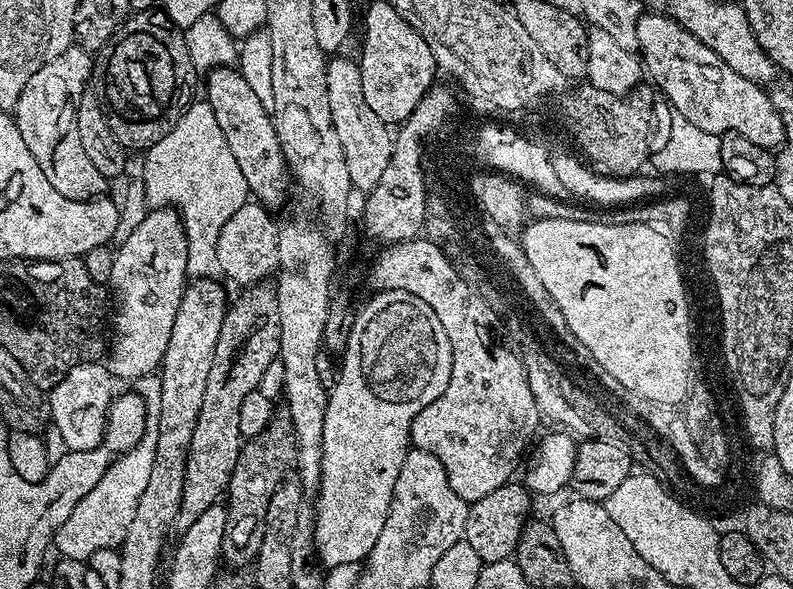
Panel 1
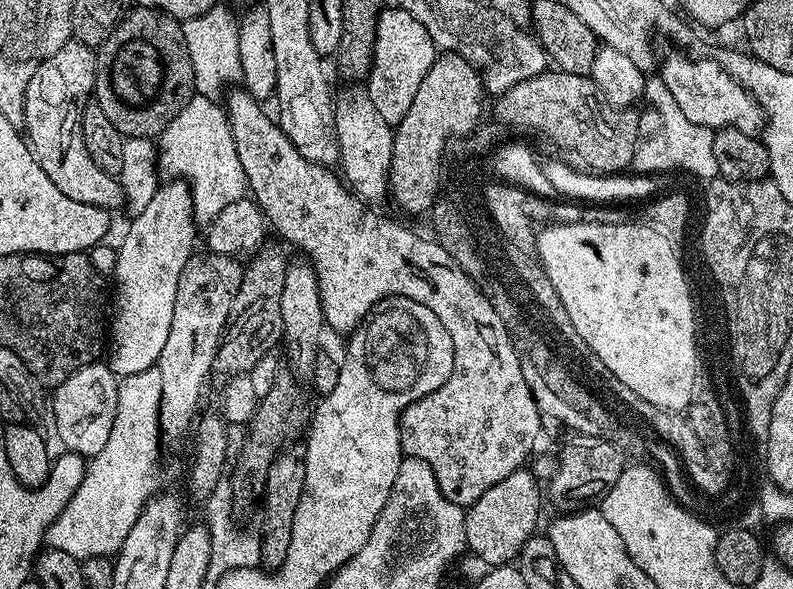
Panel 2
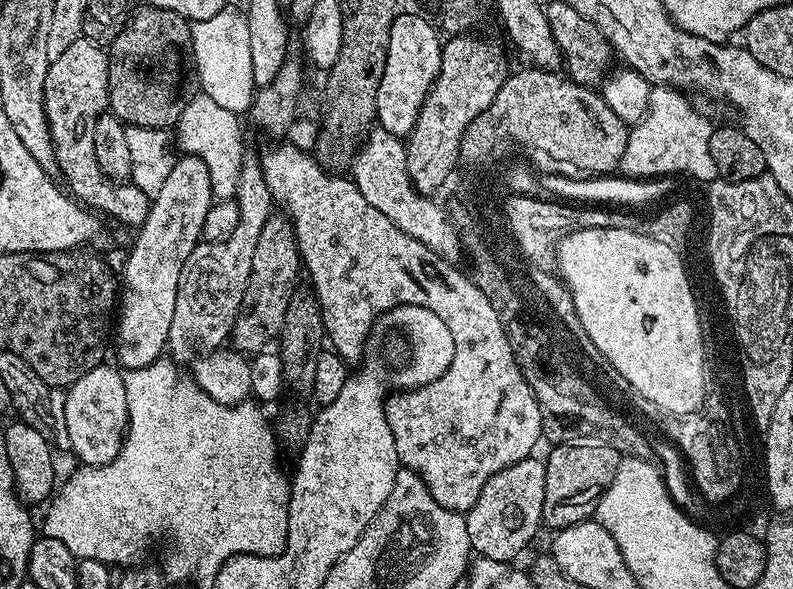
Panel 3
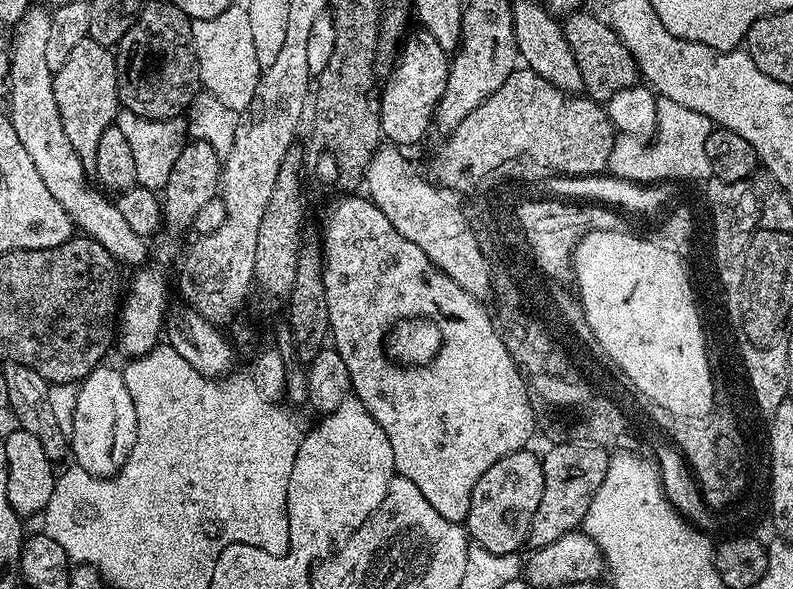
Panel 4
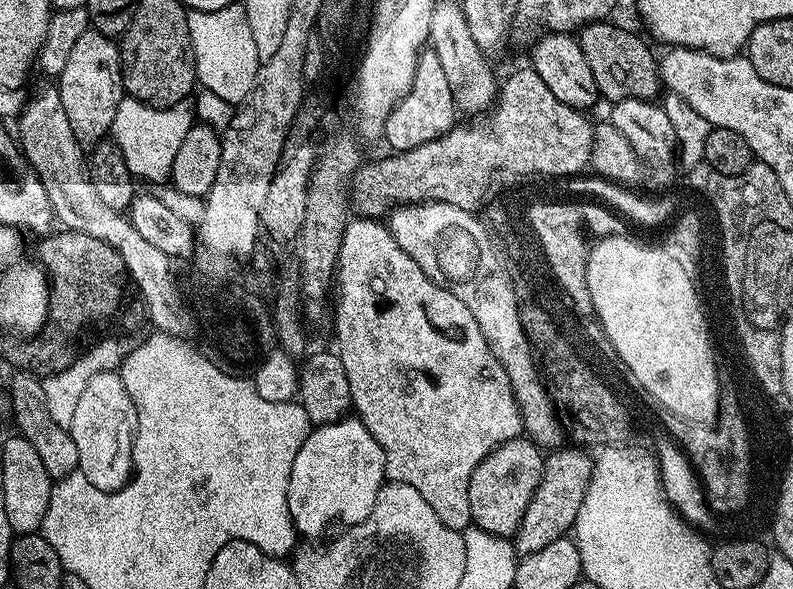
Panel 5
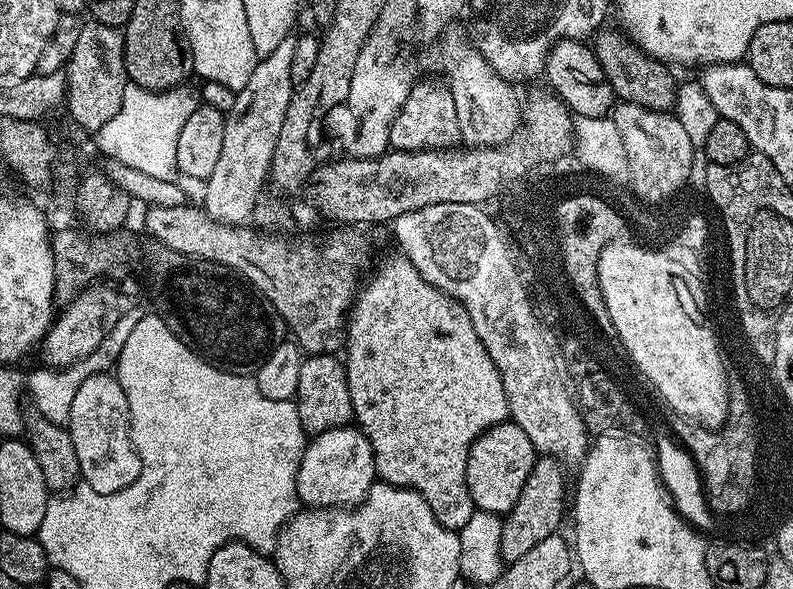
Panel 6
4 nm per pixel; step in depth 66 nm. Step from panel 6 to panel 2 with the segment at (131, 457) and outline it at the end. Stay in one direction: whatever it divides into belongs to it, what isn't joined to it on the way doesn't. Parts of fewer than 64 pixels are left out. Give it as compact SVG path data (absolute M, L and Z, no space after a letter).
M97 362L95 364L88 364L82 370L78 370L74 374L70 374L70 378L66 378L66 382L55 385L54 392L56 392L56 397L53 395L50 400L50 412L54 417L54 424L56 420L56 432L60 435L60 440L65 445L63 446L69 452L75 452L78 456L83 456L85 458L95 458L104 453L113 432L117 431L116 417L120 412L119 398L120 398L120 386L118 383L118 377L115 372L112 371L111 367L107 363Z

